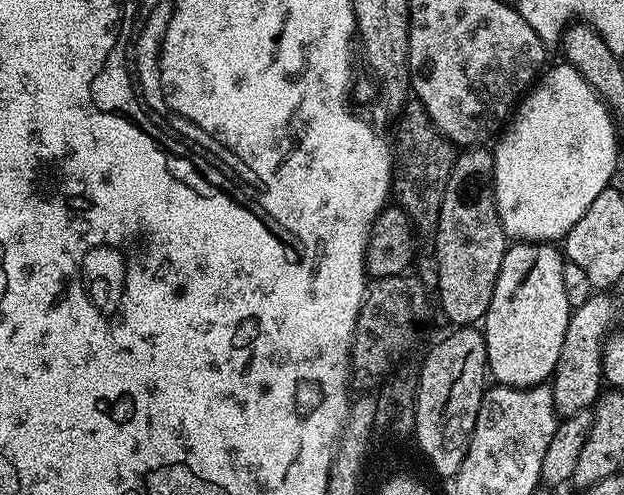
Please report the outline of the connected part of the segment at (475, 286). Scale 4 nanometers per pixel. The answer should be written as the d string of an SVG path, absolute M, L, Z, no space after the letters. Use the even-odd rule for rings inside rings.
M486 145L463 148L456 153L433 237L435 266L439 269L438 309L439 306L443 309L444 316L455 328L471 328L482 323L489 300L493 300L501 260L505 260L509 245L507 233L497 216L495 156Z

